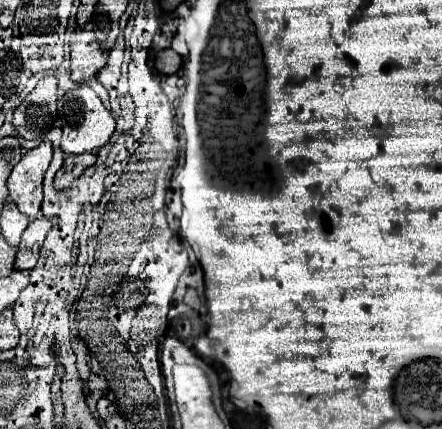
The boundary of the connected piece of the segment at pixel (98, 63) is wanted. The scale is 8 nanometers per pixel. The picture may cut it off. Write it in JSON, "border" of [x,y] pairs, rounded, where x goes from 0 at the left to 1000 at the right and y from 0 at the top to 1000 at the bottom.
{"border":[[[161,124],[161,184],[192,193],[242,152],[238,124]]]}

